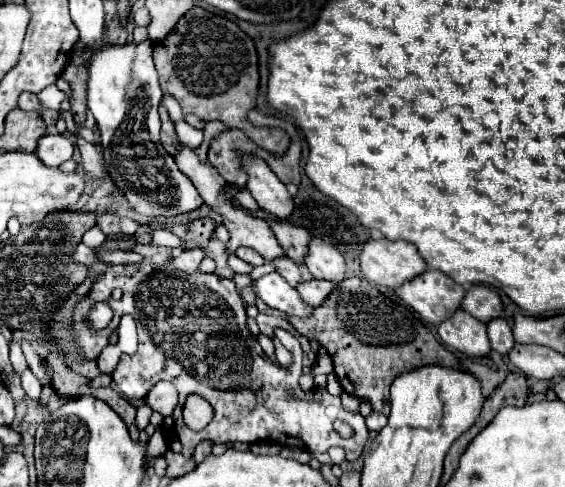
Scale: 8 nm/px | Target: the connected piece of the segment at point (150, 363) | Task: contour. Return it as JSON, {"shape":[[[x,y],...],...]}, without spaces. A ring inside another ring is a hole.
{"shape":[[[139,244],[135,246],[135,252],[145,256],[143,264],[137,266],[111,266],[103,276],[97,278],[97,282],[93,284],[93,290],[89,292],[87,298],[83,298],[77,306],[75,306],[75,340],[77,344],[83,348],[85,352],[85,360],[97,358],[101,354],[101,350],[109,344],[107,338],[109,334],[117,328],[121,314],[131,314],[137,322],[137,330],[139,330],[139,348],[133,356],[121,354],[119,364],[113,372],[113,380],[117,382],[119,390],[123,396],[127,396],[129,400],[137,400],[135,394],[140,398],[144,391],[149,391],[153,385],[159,380],[171,380],[177,390],[179,390],[179,404],[173,412],[173,420],[175,420],[175,442],[169,442],[169,448],[191,456],[195,446],[201,440],[213,440],[213,442],[275,442],[281,446],[299,446],[299,448],[307,448],[311,454],[317,452],[327,452],[331,446],[341,446],[347,454],[347,460],[357,460],[363,454],[363,448],[367,444],[367,426],[365,426],[365,418],[357,412],[347,412],[341,406],[339,396],[331,396],[329,400],[319,400],[321,392],[311,394],[311,392],[301,392],[299,384],[297,384],[297,364],[293,362],[291,366],[279,366],[273,364],[265,352],[259,348],[255,336],[249,332],[247,322],[245,322],[245,306],[235,290],[235,284],[231,280],[219,278],[215,274],[199,274],[197,266],[203,260],[205,252],[199,248],[191,248],[191,250],[183,250],[183,248],[163,248],[163,246],[149,246],[149,244]],[[97,300],[107,302],[113,308],[113,320],[107,324],[105,330],[93,330],[87,324],[87,316],[91,312],[91,306],[97,304]],[[253,380],[261,380],[263,388],[259,392],[251,390]],[[189,394],[199,394],[203,396],[213,408],[215,408],[215,418],[213,422],[201,430],[201,432],[193,432],[185,426],[183,418],[181,418],[181,410],[185,404],[185,398]],[[335,420],[343,420],[347,422],[353,430],[355,436],[349,440],[343,440],[335,428],[333,422]]]}

